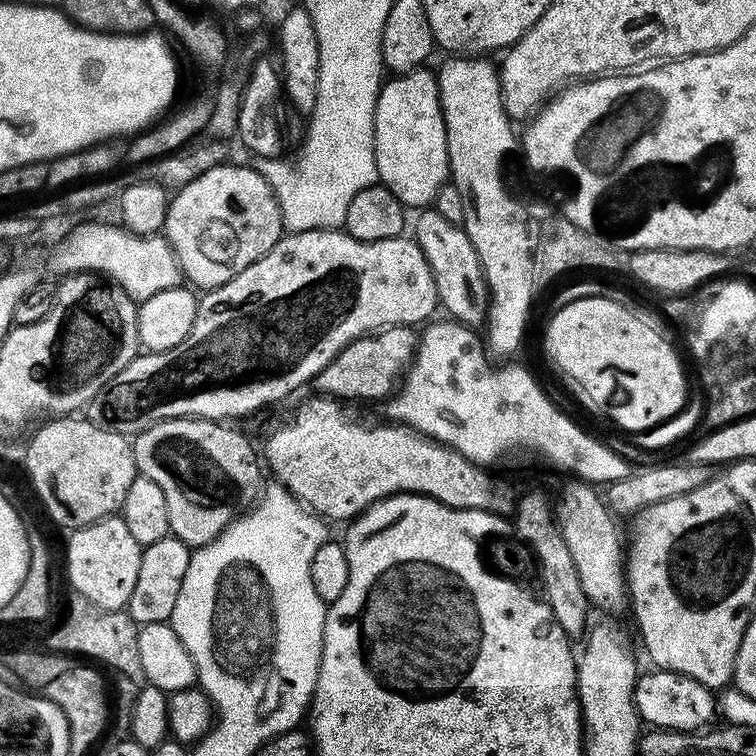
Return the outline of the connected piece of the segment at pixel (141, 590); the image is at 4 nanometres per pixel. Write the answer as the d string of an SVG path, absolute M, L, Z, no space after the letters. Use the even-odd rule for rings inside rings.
M174 535L158 538L158 542L143 545L138 562L138 579L134 582L134 594L130 594L126 605L129 618L138 626L146 624L169 623L174 614L174 605L178 603L178 593L182 590L182 578L186 578L186 566L190 566L193 549Z

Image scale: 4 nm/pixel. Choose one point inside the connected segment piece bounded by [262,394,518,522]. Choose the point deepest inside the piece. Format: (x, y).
(337, 466)

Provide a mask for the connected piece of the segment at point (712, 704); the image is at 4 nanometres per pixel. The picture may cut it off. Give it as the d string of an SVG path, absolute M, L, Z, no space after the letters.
M660 669L652 670L652 673L641 673L637 677L635 708L643 723L655 729L666 728L679 732L699 733L709 727L717 719L715 716L718 716L718 700L713 689L702 686L696 679Z

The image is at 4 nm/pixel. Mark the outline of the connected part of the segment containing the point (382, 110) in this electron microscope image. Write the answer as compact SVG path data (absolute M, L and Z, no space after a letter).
M421 66L415 72L396 74L381 87L374 122L374 158L379 183L398 198L405 209L424 210L438 190L449 183L446 122L440 105L440 86L435 71Z

